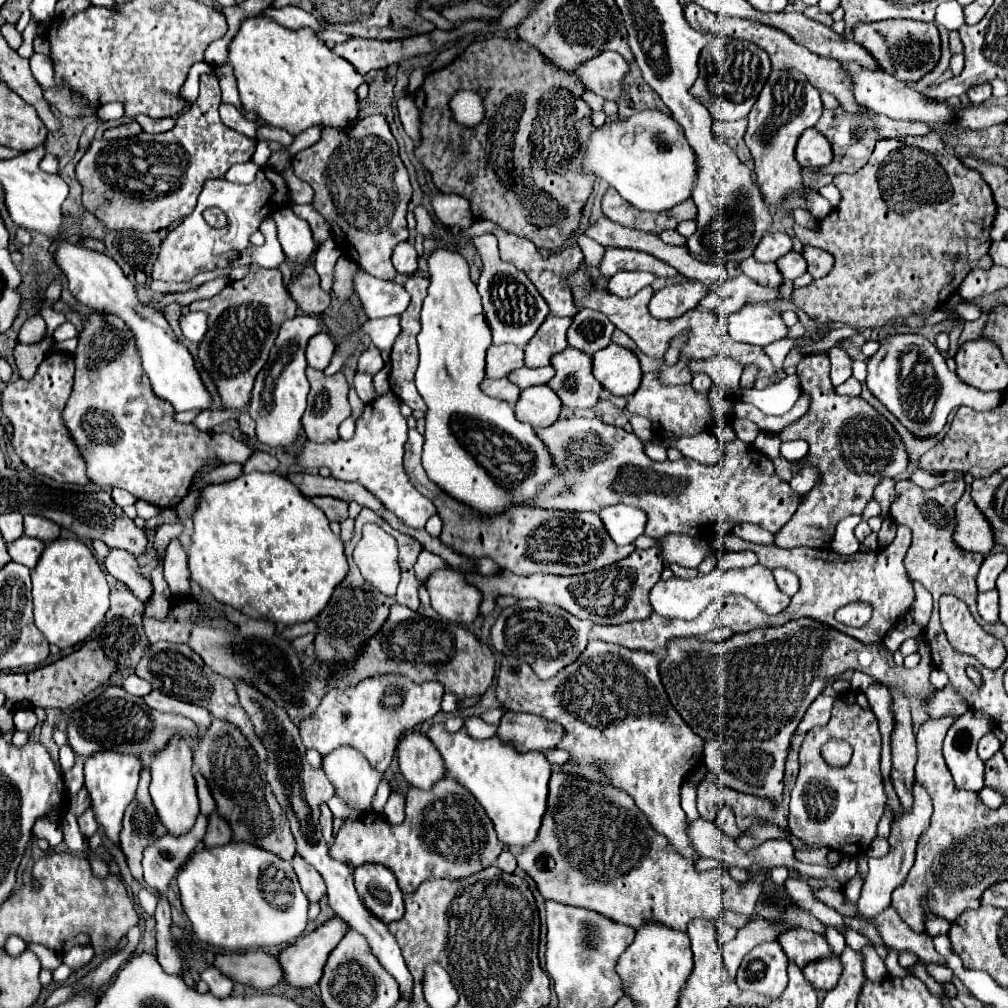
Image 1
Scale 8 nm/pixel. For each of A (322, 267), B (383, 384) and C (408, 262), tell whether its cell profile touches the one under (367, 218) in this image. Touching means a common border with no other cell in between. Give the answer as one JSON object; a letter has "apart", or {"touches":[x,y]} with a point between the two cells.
{"A":{"touches":[337,245]},"B":"apart","C":{"touches":[392,252]}}

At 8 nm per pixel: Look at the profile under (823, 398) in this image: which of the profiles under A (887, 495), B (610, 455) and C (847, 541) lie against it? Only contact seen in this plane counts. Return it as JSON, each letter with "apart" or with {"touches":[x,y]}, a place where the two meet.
{"A":{"touches":[879,482]},"B":{"touches":[792,516]},"C":{"touches":[837,525]}}

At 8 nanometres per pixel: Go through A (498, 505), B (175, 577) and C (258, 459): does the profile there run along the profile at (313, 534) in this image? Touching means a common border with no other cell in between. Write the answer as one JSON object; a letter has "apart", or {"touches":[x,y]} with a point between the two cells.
{"A":"apart","B":{"touches":[187,565]},"C":{"touches":[259,471]}}

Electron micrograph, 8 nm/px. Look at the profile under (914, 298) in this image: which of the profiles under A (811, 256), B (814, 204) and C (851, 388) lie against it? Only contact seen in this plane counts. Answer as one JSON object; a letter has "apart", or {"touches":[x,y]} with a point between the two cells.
{"A":{"touches":[827,252]},"B":{"touches":[826,216]},"C":"apart"}

